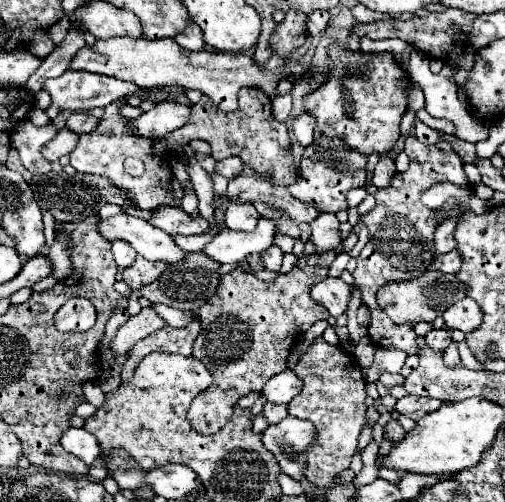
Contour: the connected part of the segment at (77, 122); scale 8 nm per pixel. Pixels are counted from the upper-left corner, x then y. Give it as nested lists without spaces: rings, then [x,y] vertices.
[[[73,113],[67,123],[65,123],[65,129],[73,131],[73,133],[91,133],[95,127],[97,127],[97,117],[91,117],[87,113]]]

